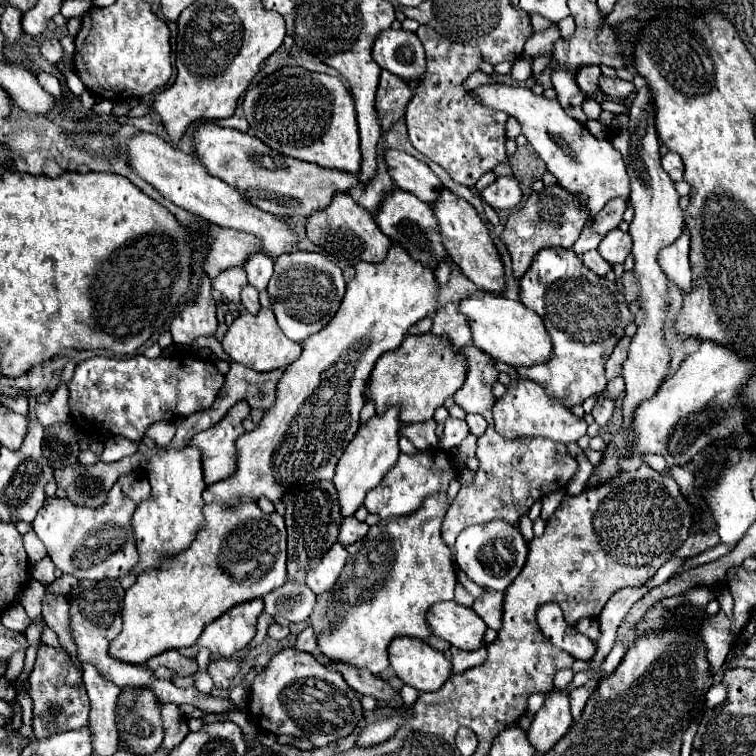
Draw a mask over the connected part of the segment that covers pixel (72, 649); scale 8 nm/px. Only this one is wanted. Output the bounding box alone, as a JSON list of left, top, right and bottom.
[43,592,81,668]

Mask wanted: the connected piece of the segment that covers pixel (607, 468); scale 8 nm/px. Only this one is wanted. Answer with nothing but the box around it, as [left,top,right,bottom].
[585,88,685,488]

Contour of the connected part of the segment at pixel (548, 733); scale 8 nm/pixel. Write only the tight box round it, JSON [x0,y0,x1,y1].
[525,690,573,754]

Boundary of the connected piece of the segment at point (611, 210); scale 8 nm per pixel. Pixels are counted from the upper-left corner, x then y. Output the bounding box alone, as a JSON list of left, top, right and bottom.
[593,198,627,234]

